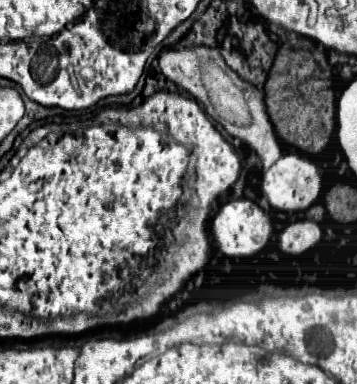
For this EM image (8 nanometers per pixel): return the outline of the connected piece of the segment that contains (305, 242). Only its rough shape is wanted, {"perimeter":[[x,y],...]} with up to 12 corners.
{"perimeter":[[312,220],[288,224],[278,246],[284,254],[302,256],[322,240]]}

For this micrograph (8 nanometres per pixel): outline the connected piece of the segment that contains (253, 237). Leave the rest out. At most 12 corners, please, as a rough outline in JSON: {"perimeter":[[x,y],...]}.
{"perimeter":[[232,200],[210,222],[216,248],[250,258],[270,242],[256,202]]}

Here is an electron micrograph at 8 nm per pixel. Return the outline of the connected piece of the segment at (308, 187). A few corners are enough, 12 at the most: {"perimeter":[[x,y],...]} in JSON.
{"perimeter":[[284,154],[264,172],[270,206],[308,210],[324,176],[312,158]]}

